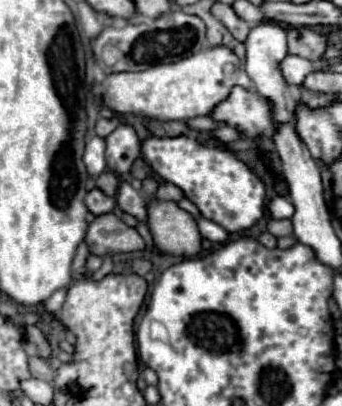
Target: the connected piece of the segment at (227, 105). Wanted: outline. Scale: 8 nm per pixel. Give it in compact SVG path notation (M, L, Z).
M240 85L230 89L226 101L220 101L210 117L218 123L234 127L242 139L260 143L272 143L278 129L272 117L270 101L252 89L242 89Z

